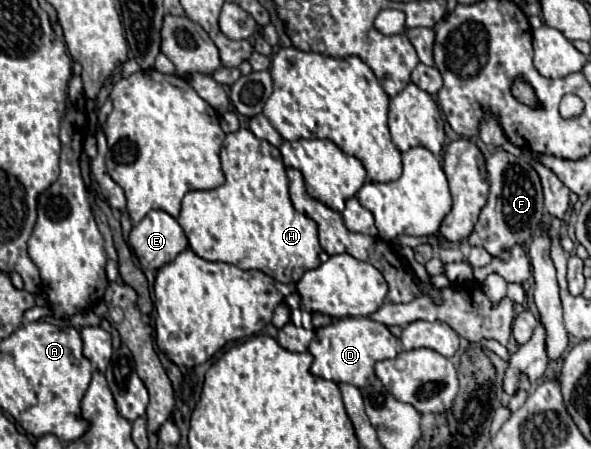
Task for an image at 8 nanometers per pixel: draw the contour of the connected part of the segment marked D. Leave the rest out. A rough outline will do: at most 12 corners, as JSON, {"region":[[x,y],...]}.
{"region":[[370,317],[320,327],[312,373],[358,389],[400,341]]}

